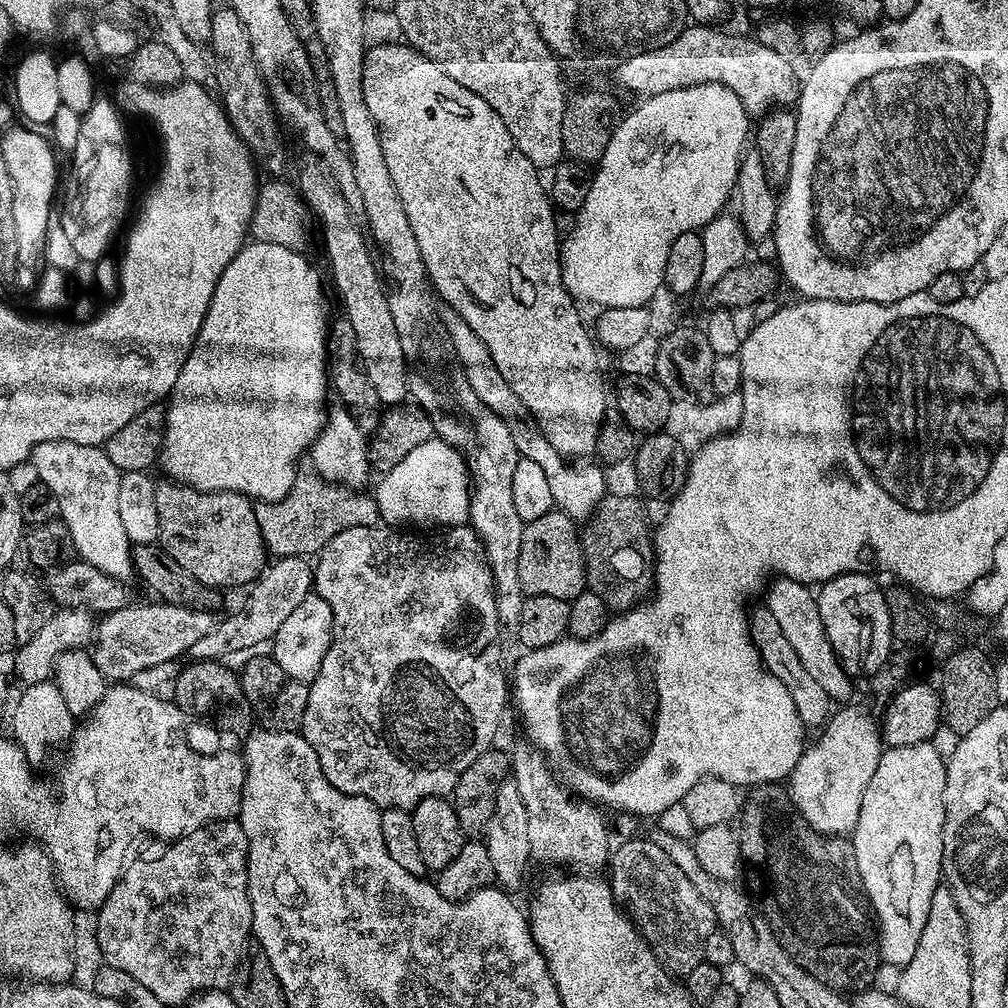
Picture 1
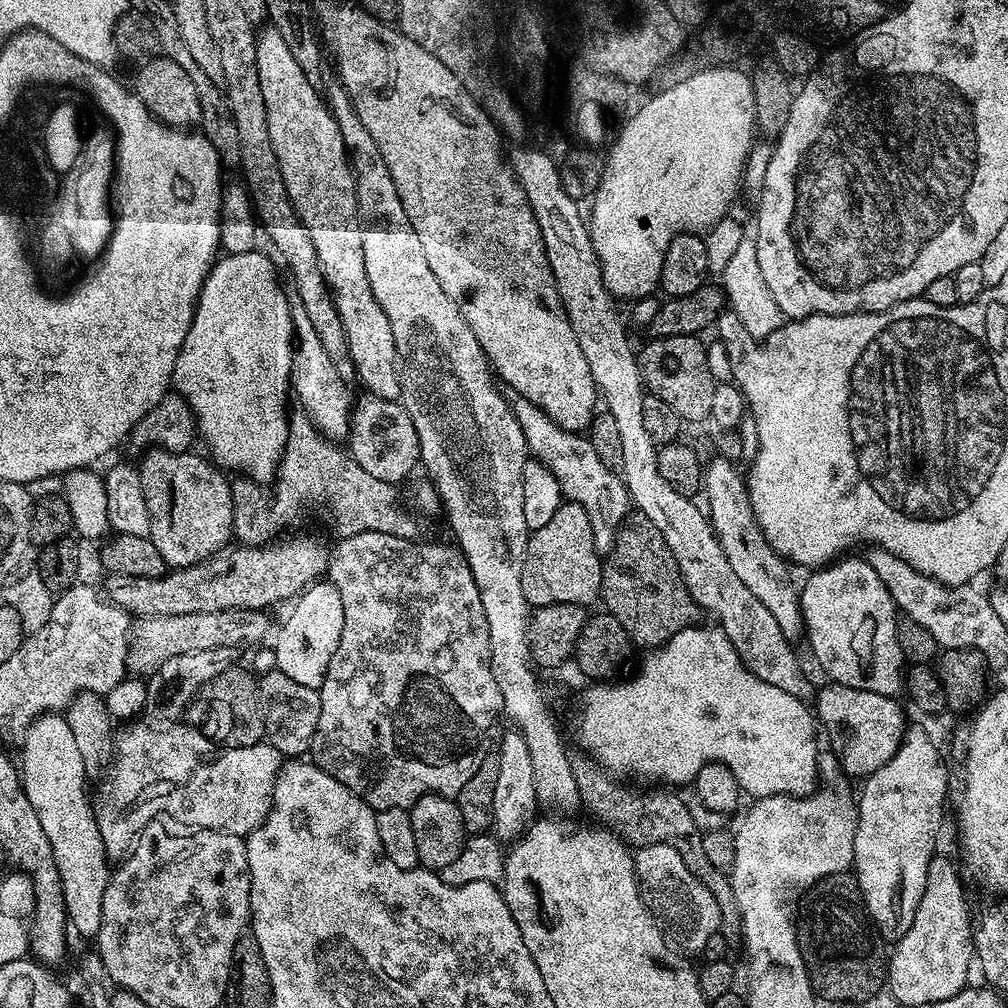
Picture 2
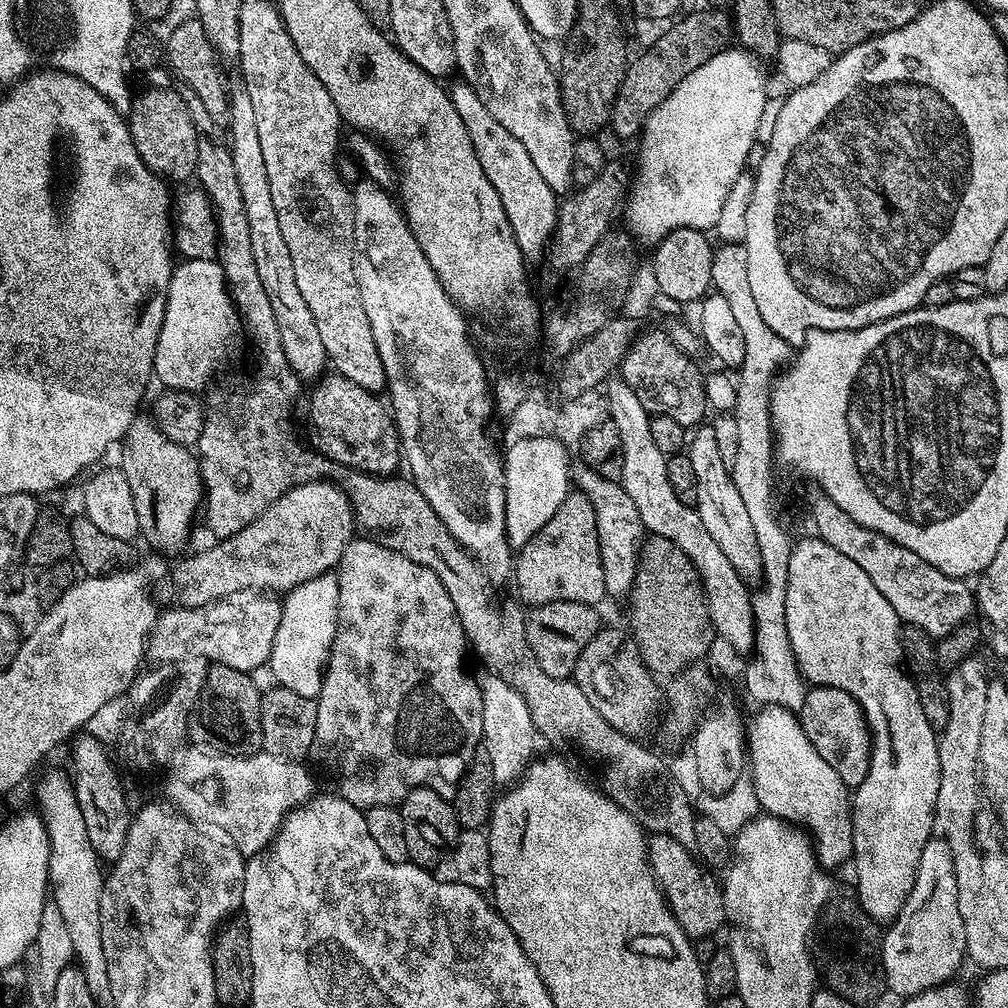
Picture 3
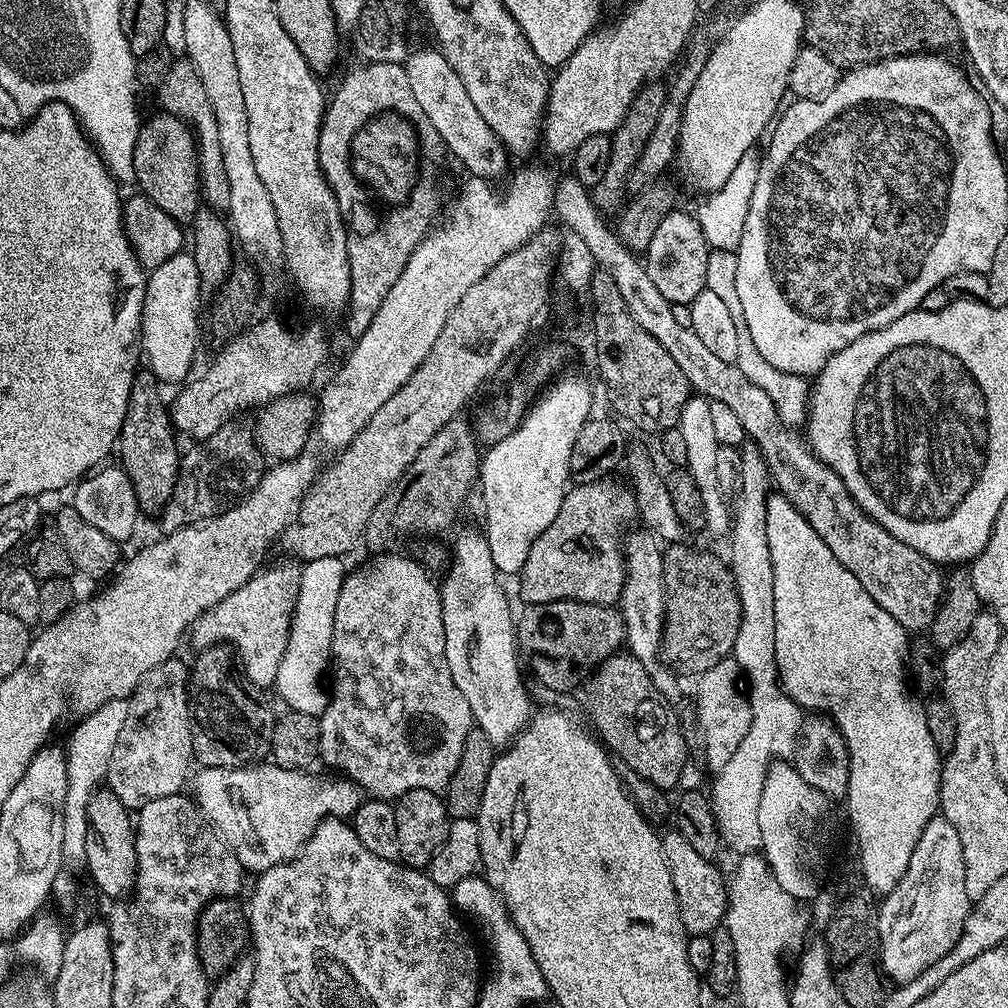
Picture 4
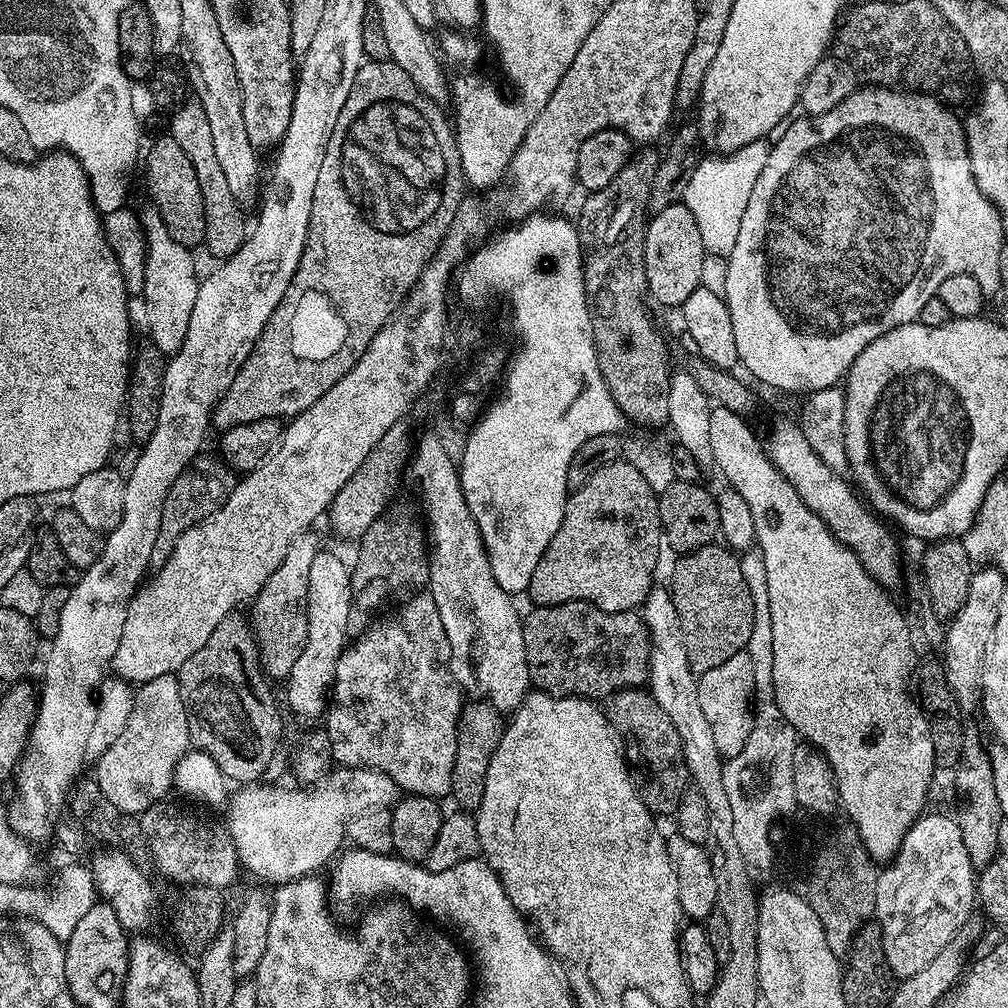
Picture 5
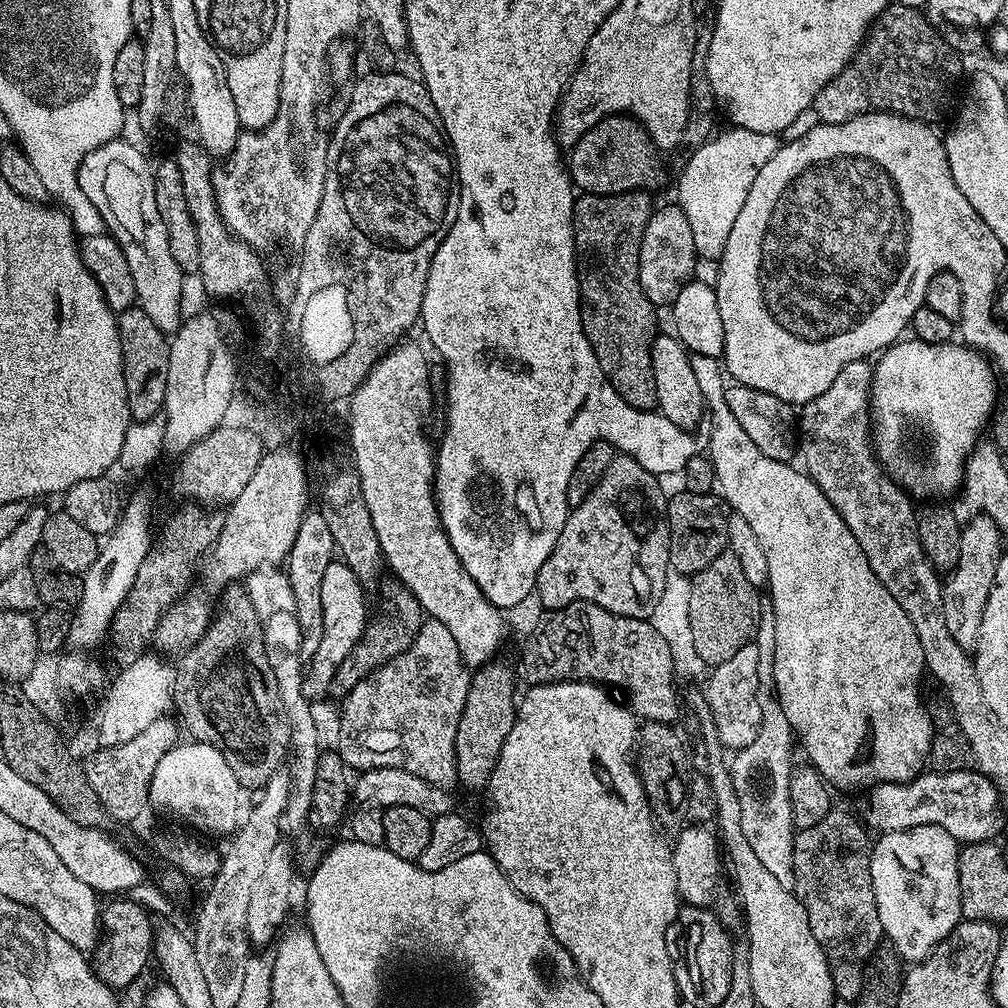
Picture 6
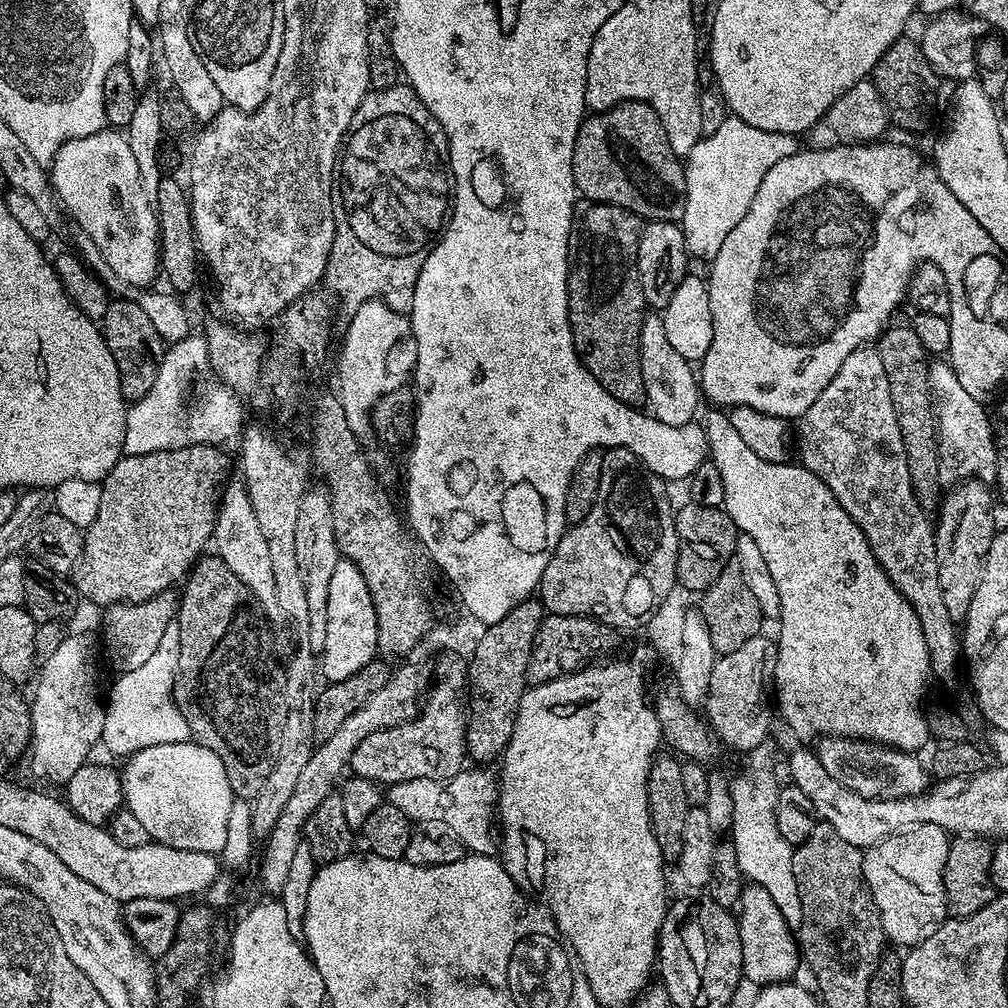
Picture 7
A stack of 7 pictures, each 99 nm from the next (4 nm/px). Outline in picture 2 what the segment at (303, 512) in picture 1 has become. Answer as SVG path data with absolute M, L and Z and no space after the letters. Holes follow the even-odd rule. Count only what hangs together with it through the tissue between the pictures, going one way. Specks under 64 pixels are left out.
M303 410L293 411L288 417L286 446L280 456L280 467L276 469L276 479L270 486L247 478L233 479L230 485L232 535L241 545L250 548L273 543L291 529L288 527L307 508L321 508L328 515L329 526L340 538L367 532L392 534L407 540L419 537L420 524L411 511L408 513L400 505L397 485L382 482L382 478L374 478L367 470L362 470L343 447L320 435Z

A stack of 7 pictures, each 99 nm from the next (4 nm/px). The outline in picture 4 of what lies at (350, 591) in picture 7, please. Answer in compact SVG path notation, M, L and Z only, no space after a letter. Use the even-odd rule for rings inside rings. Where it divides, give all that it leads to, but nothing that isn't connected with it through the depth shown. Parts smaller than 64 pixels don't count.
M338 556L314 558L300 570L298 602L292 615L290 638L286 642L286 654L278 666L278 678L274 692L284 699L284 708L310 714L319 718L328 705L329 693L320 683L325 683L332 658L334 638L334 610L338 606L338 594L346 575L345 561Z

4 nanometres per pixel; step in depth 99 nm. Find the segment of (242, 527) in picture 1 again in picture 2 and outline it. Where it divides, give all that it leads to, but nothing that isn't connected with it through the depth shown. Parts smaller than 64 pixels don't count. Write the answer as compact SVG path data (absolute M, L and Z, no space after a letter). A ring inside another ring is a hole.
M158 446L145 451L138 463L142 498L146 498L146 510L150 513L150 534L158 554L162 554L169 569L185 568L203 560L209 560L222 548L229 547L232 535L232 487L224 481L225 473L211 459L195 456L195 451L167 452Z

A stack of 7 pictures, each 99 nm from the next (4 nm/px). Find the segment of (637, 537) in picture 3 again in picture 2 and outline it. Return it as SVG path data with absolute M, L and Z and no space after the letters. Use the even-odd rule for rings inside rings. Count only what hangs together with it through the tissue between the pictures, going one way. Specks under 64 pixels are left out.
M505 387L502 395L514 418L518 420L518 426L522 428L531 459L546 466L546 470L554 474L561 497L565 501L582 506L586 518L590 520L590 530L594 530L594 546L597 552L608 553L612 549L612 543L616 541L620 525L630 512L628 490L624 487L623 479L613 469L608 468L602 458L598 458L598 453L587 435L567 432L553 422L541 408L522 398L522 394L518 394L513 388Z

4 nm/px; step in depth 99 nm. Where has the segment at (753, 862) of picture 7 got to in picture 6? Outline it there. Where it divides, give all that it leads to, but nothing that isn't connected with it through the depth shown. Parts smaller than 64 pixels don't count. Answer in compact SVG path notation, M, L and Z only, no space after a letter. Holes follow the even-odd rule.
M764 602L760 605L760 621L756 627L756 634L754 637L754 643L756 649L758 650L758 706L762 710L762 722L758 726L758 738L754 738L754 742L750 742L750 746L739 749L731 757L731 766L732 766L732 776L734 790L737 791L739 805L742 808L742 831L746 834L746 839L750 842L751 849L754 850L756 857L759 857L759 861L763 863L770 870L771 874L774 874L774 877L778 878L784 887L791 889L794 885L794 874L792 873L792 838L794 835L794 825L792 822L792 811L790 810L790 778L789 774L792 773L794 767L794 759L792 760L792 744L794 748L794 733L790 722L786 718L786 714L782 710L779 700L776 698L776 683L772 677L772 667L774 666L774 614L772 613L771 603Z

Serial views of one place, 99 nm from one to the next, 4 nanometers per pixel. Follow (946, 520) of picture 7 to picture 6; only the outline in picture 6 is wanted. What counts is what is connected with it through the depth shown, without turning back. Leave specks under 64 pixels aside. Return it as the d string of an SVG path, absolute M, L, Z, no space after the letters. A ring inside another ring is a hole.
M976 514L969 524L965 523L960 529L958 562L943 581L942 610L946 610L946 627L950 629L954 642L967 650L975 649L978 630L982 626L982 610L986 610L986 598L990 598L1000 561L1000 539L1002 533L994 521L989 516Z

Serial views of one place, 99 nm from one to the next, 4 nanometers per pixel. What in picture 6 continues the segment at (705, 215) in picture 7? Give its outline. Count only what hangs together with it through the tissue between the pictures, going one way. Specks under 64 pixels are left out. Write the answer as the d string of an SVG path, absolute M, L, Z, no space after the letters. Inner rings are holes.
M735 126L729 129L721 136L720 133L713 135L695 149L680 176L678 203L686 214L686 222L690 222L694 250L702 260L719 261L724 255L726 238L734 226L734 218L738 218L742 210L742 202L746 202L746 194L750 194L750 186L754 186L754 178L758 178L758 170L774 158L782 143L774 132L755 132Z

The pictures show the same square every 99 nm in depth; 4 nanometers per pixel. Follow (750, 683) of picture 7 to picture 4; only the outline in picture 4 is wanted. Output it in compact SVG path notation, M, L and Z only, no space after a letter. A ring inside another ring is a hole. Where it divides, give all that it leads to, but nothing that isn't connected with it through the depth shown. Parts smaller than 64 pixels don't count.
M729 658L710 666L695 681L696 684L696 720L700 723L700 736L704 739L704 760L718 773L730 762L730 757L738 751L746 730L750 730L752 707L745 689L742 687L742 670L735 658Z

